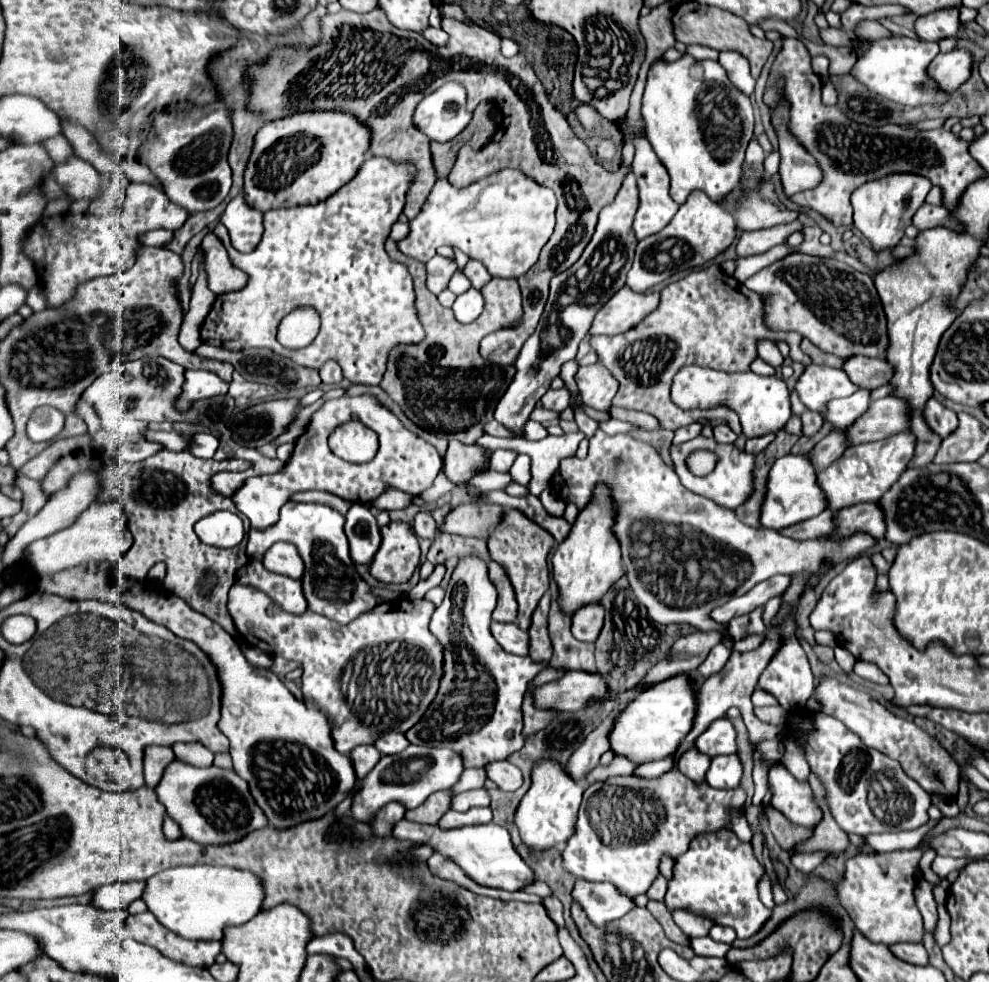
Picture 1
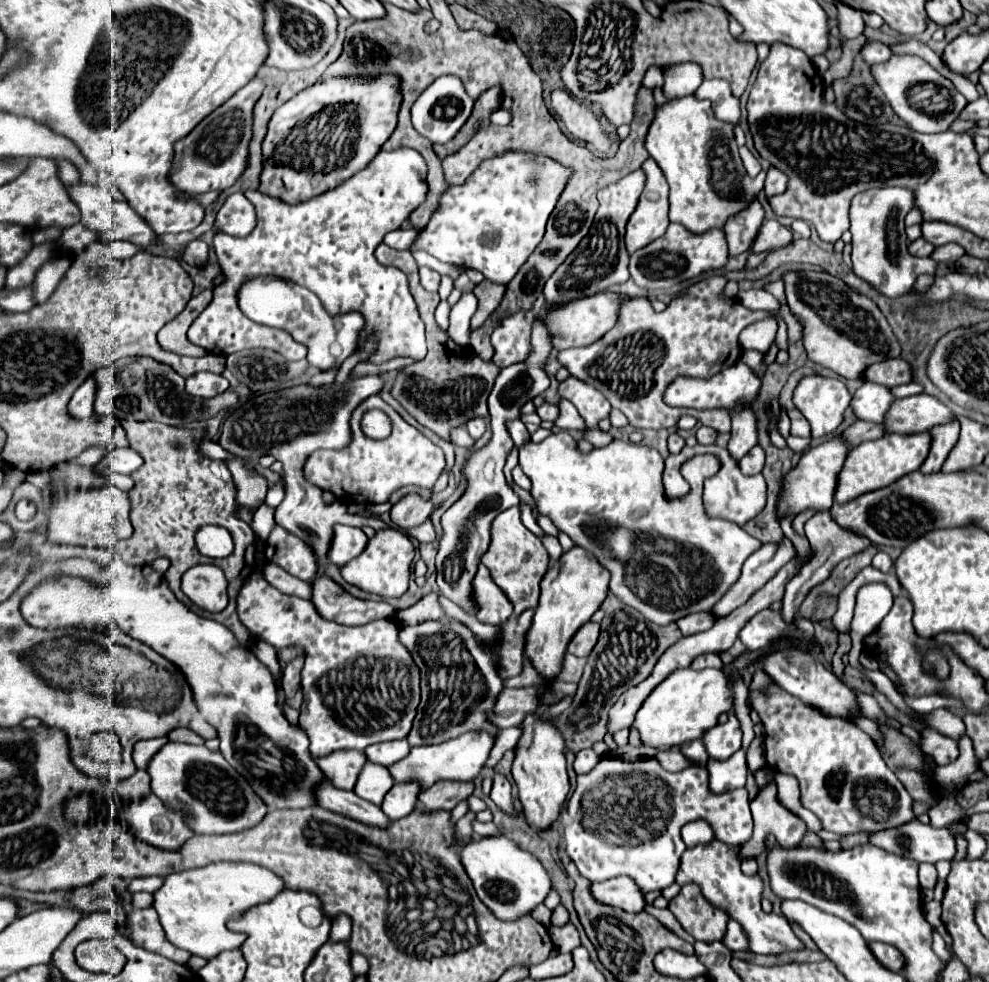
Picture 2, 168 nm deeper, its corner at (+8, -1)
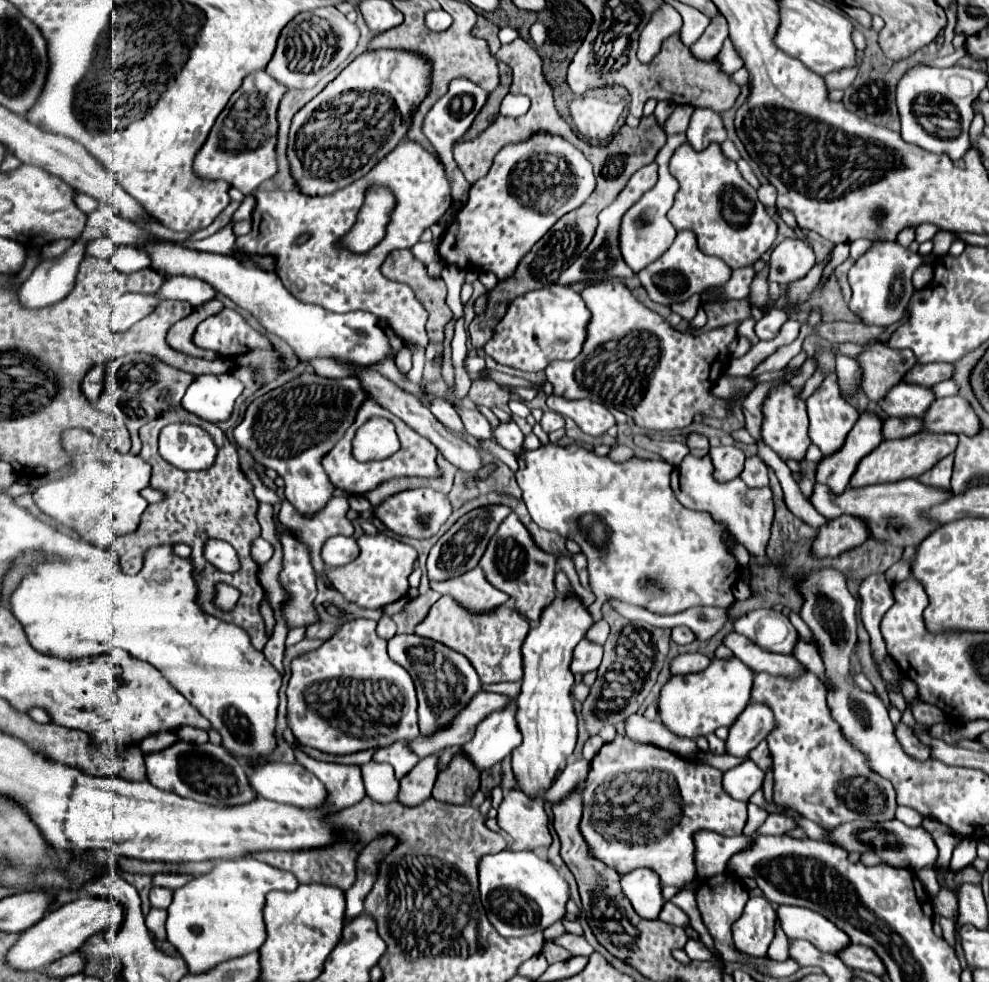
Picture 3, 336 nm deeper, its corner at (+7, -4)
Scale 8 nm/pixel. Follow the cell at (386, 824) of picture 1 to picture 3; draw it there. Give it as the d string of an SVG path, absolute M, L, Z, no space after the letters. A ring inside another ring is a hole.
M428 755L418 761L418 765L400 779L400 793L398 803L404 807L416 807L430 799L432 785L436 781L438 769L436 769L436 755Z

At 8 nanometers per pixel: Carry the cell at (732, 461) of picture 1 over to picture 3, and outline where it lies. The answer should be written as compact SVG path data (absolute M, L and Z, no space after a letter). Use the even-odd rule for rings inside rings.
M686 455L682 463L674 467L672 471L672 489L684 507L696 509L696 511L708 511L710 515L714 515L714 519L718 519L720 523L726 523L728 531L736 537L736 541L744 545L750 551L750 555L756 557L758 563L766 561L764 549L770 537L770 525L774 517L770 487L750 489L746 487L746 483L742 483L740 477L726 483L718 483L714 479L714 465L710 455L706 457Z

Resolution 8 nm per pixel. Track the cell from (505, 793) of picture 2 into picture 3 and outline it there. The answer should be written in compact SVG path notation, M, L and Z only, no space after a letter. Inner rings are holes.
M510 789L498 807L498 825L514 841L512 849L540 849L550 847L552 837L548 831L548 817L540 797L530 799L520 789Z

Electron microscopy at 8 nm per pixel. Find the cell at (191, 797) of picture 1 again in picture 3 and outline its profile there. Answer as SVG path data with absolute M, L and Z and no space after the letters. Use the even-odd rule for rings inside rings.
M176 741L168 749L146 755L146 771L148 771L148 781L154 787L176 793L186 799L194 799L198 803L234 807L258 799L258 793L250 787L250 781L242 765L222 745L212 745L212 743L192 745L192 743Z

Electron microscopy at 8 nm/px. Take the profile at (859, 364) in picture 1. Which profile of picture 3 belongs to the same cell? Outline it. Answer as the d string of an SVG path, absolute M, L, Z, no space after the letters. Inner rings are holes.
M916 363L904 375L904 381L924 385L924 387L932 387L944 379L950 379L950 377L952 377L952 365L948 365L948 363L928 363L928 365Z

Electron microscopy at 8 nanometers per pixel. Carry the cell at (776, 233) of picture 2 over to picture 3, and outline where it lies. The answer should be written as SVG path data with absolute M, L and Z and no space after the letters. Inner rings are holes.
M784 239L770 255L770 283L802 279L814 267L814 251L804 239Z

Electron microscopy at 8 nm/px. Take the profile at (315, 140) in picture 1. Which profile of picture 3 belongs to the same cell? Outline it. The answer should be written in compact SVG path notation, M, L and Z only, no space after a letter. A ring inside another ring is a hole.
M366 51L294 117L286 157L302 195L330 195L364 177L406 135L410 111L428 91L430 63L410 51Z

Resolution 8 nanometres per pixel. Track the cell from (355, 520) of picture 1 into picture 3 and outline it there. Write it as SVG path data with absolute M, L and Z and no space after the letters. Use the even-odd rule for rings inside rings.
M330 537L322 547L322 559L328 567L340 567L352 563L358 557L358 543L354 537Z

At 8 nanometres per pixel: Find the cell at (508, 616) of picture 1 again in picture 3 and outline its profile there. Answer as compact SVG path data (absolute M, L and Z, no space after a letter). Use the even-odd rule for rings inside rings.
M476 567L474 571L468 571L466 575L446 583L430 583L430 587L442 595L450 595L470 613L492 613L510 599L506 593L488 583L482 567Z

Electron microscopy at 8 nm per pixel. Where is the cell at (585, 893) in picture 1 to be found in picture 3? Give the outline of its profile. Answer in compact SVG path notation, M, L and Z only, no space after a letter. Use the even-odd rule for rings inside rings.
M634 869L620 879L620 887L640 917L658 917L664 899L654 871Z

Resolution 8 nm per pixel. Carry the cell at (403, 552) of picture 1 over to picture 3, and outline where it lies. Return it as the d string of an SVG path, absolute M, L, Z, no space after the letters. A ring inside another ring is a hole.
M382 533L362 535L358 539L358 545L360 545L360 555L358 559L354 559L354 563L328 569L328 579L334 585L334 589L338 589L346 601L352 601L360 607L370 607L370 609L386 607L398 601L400 597L404 597L410 587L408 575L412 573L414 561L418 557L416 549Z

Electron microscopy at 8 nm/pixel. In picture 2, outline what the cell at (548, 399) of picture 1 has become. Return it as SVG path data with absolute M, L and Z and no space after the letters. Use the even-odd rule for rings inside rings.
M543 404L543 406L539 406L537 408L537 414L541 416L541 420L551 420L551 422L555 422L557 420L557 416L559 416L559 408L555 406L555 404Z

